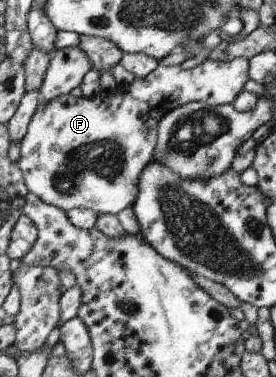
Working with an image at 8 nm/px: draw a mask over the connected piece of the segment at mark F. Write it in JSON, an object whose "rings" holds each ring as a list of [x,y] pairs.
{"rings":[[[245,57],[229,62],[206,60],[187,70],[180,65],[159,65],[146,77],[136,78],[129,84],[118,84],[114,91],[102,90],[92,97],[64,94],[39,103],[20,142],[21,156],[17,161],[30,193],[65,212],[90,208],[97,214],[116,216],[132,207],[139,195],[139,179],[158,147],[158,127],[163,115],[188,102],[204,102],[211,106],[232,104],[250,78],[249,61]]]}

